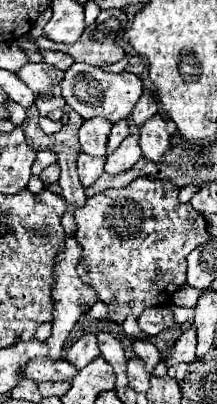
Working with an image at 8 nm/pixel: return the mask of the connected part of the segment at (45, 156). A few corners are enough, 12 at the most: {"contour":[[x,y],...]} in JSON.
{"contour":[[52,149],[38,151],[32,175],[38,175],[48,165],[56,163]]}

